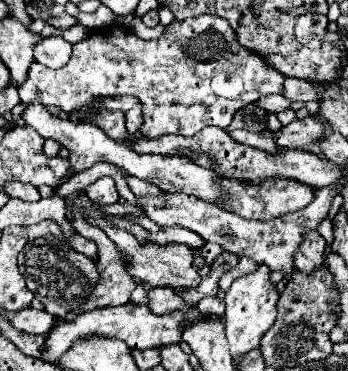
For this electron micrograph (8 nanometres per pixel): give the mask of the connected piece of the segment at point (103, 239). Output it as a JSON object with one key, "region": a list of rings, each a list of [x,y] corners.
{"region":[[[66,208],[66,218],[68,218],[68,222],[72,224],[72,228],[74,228],[80,236],[86,236],[88,240],[92,240],[92,242],[98,246],[98,262],[96,262],[96,268],[98,268],[98,282],[96,282],[92,294],[88,296],[88,302],[86,302],[82,308],[70,310],[66,316],[56,318],[54,326],[56,326],[58,322],[62,322],[62,320],[70,322],[70,320],[74,320],[78,314],[82,314],[82,312],[90,312],[90,310],[104,308],[104,306],[120,306],[120,304],[126,304],[126,302],[130,302],[130,294],[132,294],[132,290],[136,288],[134,278],[126,272],[126,262],[122,260],[122,254],[118,252],[118,248],[114,248],[114,244],[110,244],[108,236],[106,236],[100,228],[90,228],[90,224],[84,222],[84,210],[82,210],[82,208]]]}

